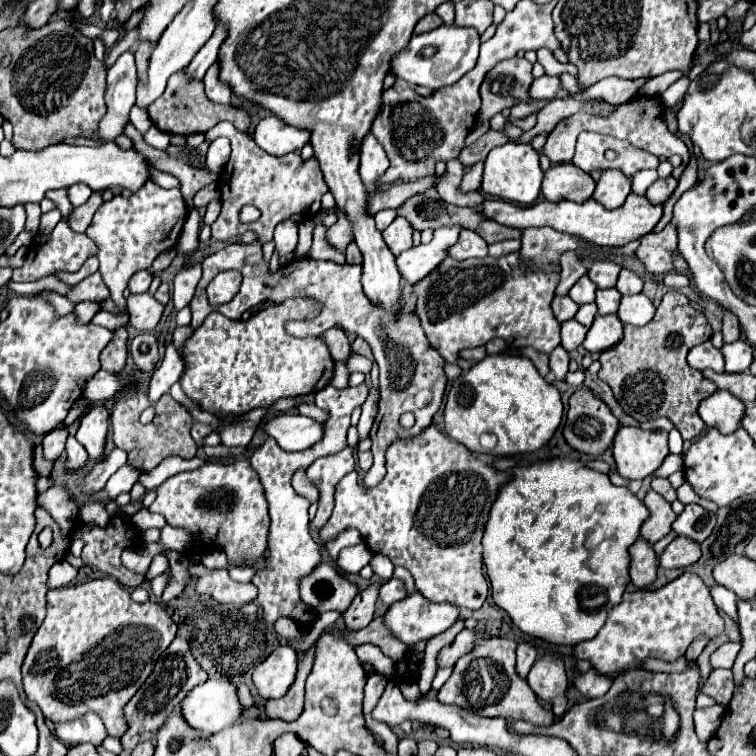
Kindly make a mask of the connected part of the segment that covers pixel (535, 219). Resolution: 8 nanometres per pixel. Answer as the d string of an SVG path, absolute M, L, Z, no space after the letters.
M630 194L626 198L624 206L620 206L616 210L606 210L594 198L588 198L582 204L542 200L532 206L514 206L510 202L502 202L502 200L486 200L482 206L484 206L484 214L502 226L510 226L510 228L518 228L518 230L524 230L530 226L536 226L536 228L550 226L558 232L568 232L568 234L580 236L582 240L596 244L596 246L604 246L604 248L618 248L618 246L624 246L632 240L638 240L638 238L650 234L664 214L662 204L652 204L652 202L648 202L646 196L636 196L636 194Z

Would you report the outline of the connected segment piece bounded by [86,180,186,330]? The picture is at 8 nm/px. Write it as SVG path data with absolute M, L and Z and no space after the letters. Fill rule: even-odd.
M152 180L148 184L144 184L144 188L140 188L140 192L134 192L130 198L114 196L110 202L104 202L98 208L86 234L98 246L100 274L104 276L104 282L110 288L110 296L118 304L121 313L117 315L100 310L91 320L93 324L106 326L108 330L127 325L129 315L125 310L127 306L123 292L128 280L132 278L134 272L148 268L158 254L172 250L176 246L184 220L186 220L186 204L184 204L180 190L178 188L164 190L158 184L154 184ZM174 228L176 228L176 234L174 234L176 238L168 238ZM166 238L168 238L168 242L166 242Z

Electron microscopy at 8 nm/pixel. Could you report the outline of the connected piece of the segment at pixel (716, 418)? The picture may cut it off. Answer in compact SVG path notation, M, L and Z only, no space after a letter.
M716 390L712 396L700 402L698 414L708 426L720 430L722 434L732 434L740 428L744 408L746 404L732 396L730 392Z

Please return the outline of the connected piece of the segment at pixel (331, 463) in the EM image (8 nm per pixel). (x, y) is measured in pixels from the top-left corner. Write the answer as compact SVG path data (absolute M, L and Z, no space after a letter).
M346 446L342 452L318 458L308 468L308 472L306 472L308 478L320 488L320 506L318 506L316 518L310 524L312 528L322 528L328 522L330 512L334 508L334 488L342 480L342 476L346 476L348 472L354 470L354 466L356 466L354 450L350 446Z

